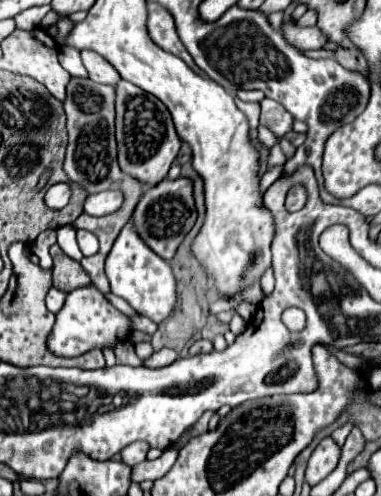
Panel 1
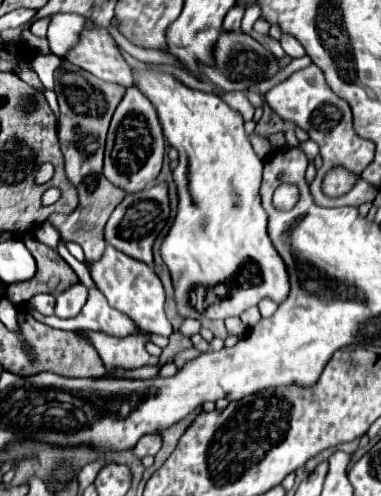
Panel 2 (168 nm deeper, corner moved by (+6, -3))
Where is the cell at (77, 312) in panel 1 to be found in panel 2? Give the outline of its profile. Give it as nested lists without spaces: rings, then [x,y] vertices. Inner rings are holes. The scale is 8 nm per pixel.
[[[77,282],[71,288],[67,288],[65,292],[61,292],[57,296],[57,306],[55,306],[55,316],[59,318],[73,318],[81,312],[83,304],[87,302],[87,288]]]

